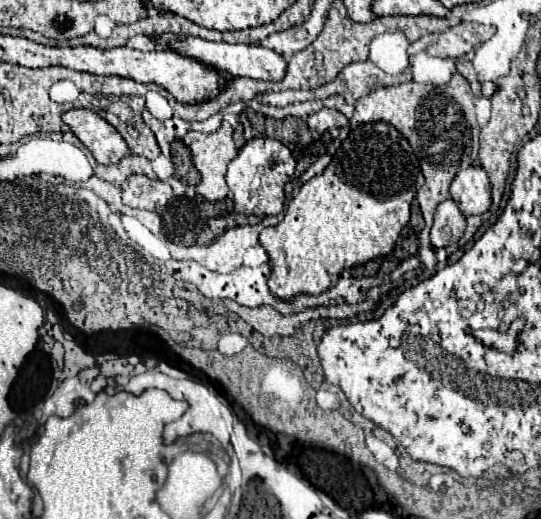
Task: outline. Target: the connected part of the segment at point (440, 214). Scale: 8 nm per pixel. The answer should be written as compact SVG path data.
M446 199L436 209L434 225L430 231L432 245L440 249L458 243L458 239L464 235L464 229L466 229L466 217L460 213L460 209L452 199Z

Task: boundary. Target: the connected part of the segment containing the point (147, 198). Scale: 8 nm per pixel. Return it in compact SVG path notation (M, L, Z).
M130 175L122 183L122 201L128 207L156 211L164 207L172 197L170 185L160 179L148 179L146 175Z

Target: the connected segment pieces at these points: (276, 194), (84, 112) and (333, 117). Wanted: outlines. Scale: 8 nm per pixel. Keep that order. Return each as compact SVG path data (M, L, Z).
M258 137L248 141L240 151L238 157L230 161L226 183L234 195L234 211L244 215L278 215L284 207L284 185L292 177L296 161L286 145L276 139Z
M70 109L62 115L62 121L102 165L118 163L130 153L124 137L106 119L90 109Z
M320 109L318 113L312 113L306 123L308 123L308 127L312 131L324 133L324 131L328 131L332 127L346 127L348 119L336 109Z

